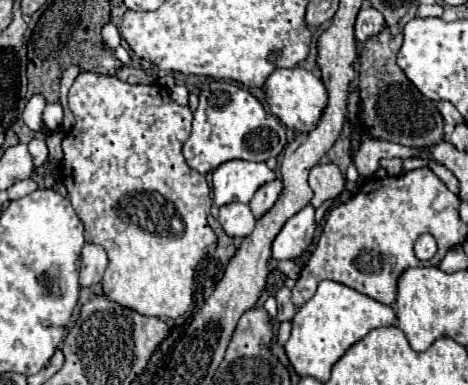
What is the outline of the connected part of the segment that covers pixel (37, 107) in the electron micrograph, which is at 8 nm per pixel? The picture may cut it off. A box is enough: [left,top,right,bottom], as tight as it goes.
[24,95,46,131]

